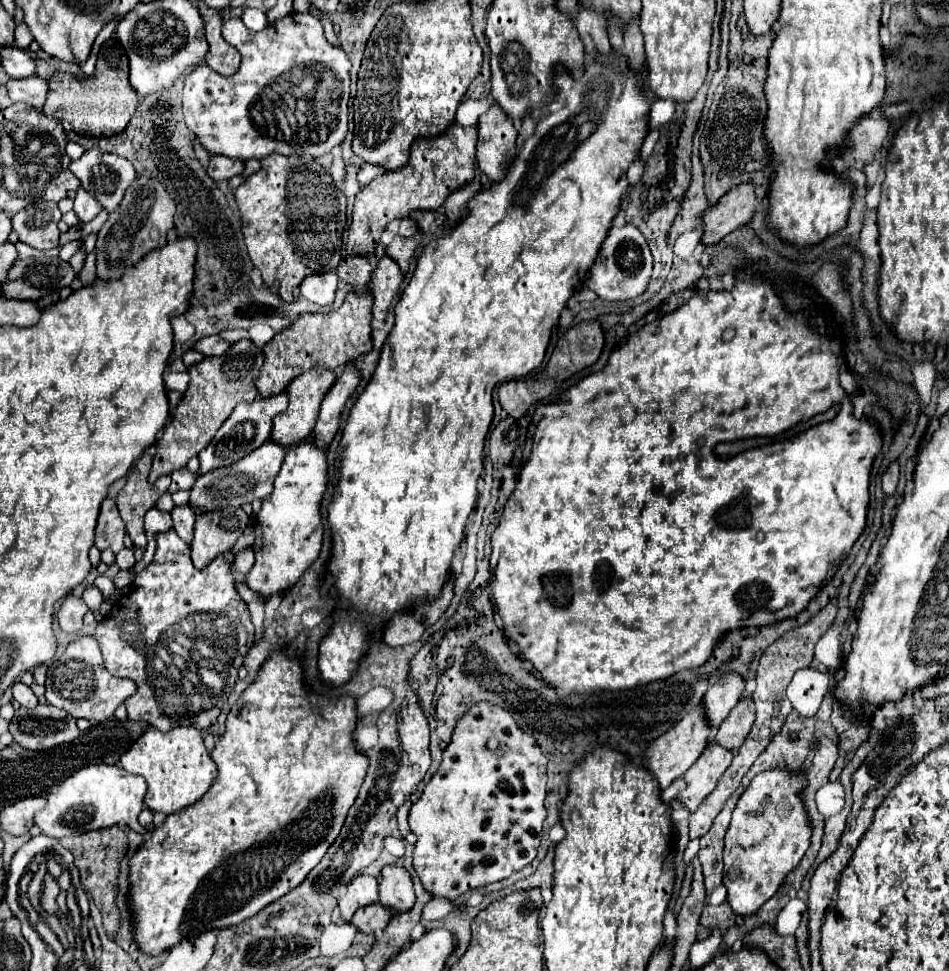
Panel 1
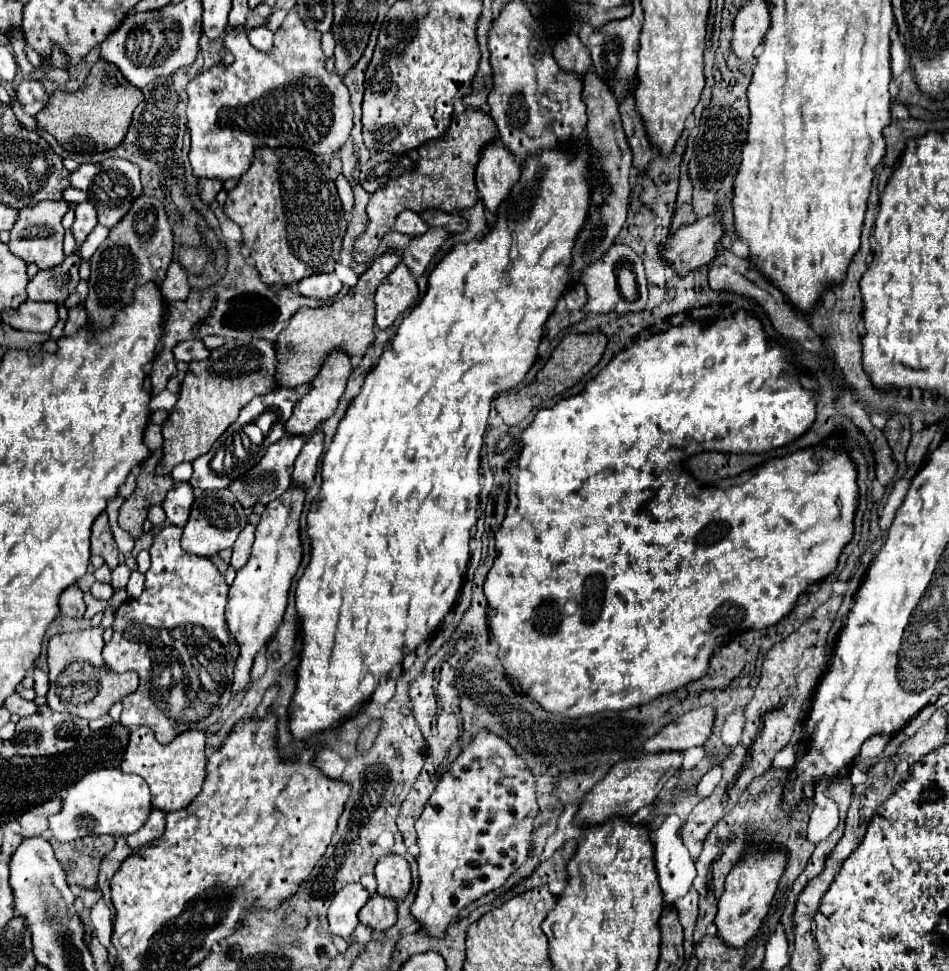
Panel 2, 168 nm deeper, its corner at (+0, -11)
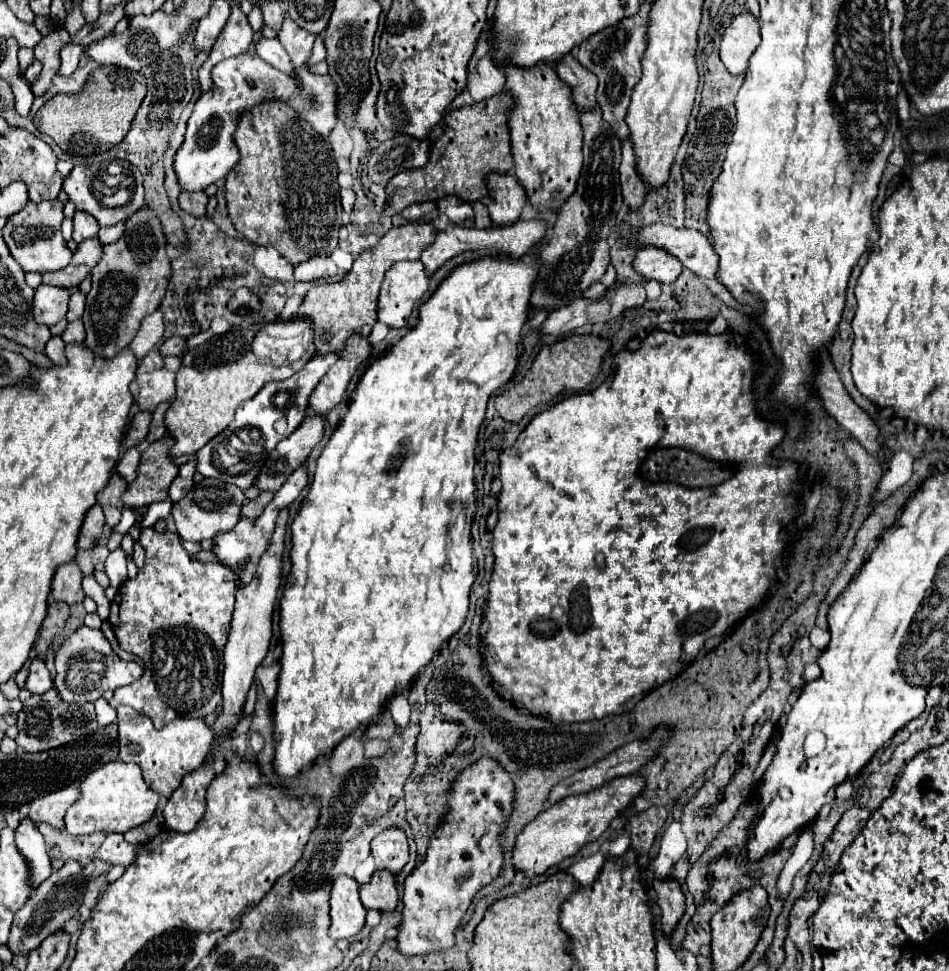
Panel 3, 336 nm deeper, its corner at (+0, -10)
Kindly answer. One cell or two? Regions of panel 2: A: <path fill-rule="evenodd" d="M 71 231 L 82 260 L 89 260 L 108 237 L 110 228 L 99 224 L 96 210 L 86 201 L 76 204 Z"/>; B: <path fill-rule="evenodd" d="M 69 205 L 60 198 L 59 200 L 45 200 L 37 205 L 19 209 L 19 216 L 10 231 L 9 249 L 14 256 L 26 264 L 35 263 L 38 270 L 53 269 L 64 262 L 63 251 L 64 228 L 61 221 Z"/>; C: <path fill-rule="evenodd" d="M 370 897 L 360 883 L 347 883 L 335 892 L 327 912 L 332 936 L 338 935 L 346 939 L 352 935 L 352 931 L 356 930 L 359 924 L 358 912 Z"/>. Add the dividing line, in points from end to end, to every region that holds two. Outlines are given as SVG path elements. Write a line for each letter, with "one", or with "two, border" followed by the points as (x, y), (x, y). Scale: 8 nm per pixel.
A: two, border (98, 224), (89, 232), (78, 248)
B: one
C: one

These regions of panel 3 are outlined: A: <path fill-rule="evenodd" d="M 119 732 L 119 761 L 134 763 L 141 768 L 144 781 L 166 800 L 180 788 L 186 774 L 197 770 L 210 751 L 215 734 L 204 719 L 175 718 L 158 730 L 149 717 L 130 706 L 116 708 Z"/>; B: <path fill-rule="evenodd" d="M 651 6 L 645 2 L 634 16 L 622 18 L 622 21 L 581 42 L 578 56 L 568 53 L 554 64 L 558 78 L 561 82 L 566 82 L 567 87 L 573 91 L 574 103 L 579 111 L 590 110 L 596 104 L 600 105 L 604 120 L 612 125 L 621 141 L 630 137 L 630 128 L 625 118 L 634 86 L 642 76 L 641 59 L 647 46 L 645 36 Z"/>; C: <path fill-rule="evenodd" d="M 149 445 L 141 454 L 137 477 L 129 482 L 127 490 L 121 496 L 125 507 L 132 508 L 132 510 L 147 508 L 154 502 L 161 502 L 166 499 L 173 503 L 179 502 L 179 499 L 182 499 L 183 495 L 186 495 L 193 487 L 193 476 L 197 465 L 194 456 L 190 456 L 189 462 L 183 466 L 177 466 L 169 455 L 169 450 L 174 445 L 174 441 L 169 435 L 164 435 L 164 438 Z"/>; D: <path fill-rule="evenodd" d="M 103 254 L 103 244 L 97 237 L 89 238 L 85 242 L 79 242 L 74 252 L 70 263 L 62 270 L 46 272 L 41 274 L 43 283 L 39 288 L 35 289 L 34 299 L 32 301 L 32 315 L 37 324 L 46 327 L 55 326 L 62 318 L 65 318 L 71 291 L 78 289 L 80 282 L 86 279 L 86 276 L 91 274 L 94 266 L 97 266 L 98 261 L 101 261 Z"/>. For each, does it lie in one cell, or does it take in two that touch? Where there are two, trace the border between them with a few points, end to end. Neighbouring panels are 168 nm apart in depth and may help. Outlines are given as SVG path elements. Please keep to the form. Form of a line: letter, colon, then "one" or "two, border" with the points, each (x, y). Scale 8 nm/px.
A: one
B: two, border (577, 56), (577, 59), (596, 78), (595, 99), (597, 103)
C: two, border (179, 467), (175, 478), (168, 486), (169, 498)
D: two, border (42, 283), (57, 286), (71, 290)

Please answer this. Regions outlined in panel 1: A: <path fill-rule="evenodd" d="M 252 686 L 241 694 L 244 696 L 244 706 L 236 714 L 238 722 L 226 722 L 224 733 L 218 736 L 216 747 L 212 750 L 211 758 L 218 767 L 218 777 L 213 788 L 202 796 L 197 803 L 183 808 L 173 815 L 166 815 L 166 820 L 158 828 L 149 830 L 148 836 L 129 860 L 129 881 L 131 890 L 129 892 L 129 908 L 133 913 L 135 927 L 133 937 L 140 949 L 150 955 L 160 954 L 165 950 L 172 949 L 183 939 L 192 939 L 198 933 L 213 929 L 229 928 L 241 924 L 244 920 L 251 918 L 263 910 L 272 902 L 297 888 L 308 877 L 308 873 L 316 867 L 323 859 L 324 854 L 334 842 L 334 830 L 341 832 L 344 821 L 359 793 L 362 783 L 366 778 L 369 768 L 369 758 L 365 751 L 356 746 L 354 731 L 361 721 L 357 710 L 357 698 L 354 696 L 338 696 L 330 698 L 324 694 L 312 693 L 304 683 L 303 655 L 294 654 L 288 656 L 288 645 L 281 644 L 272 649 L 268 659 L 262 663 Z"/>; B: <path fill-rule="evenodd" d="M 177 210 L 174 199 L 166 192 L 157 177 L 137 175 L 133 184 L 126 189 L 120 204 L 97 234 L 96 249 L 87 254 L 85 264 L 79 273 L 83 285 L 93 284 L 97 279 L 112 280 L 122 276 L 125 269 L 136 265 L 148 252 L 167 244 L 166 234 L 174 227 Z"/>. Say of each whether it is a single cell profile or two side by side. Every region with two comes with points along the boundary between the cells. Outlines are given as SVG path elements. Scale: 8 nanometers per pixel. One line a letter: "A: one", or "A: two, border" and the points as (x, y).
A: one
B: two, border (95, 249), (96, 264), (97, 278)

